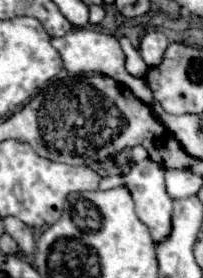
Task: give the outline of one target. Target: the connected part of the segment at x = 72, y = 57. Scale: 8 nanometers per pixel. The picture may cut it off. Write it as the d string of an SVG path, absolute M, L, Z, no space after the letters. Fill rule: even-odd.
M73 28L65 36L51 38L51 44L61 54L61 60L63 60L65 70L71 72L73 76L75 74L81 74L81 72L101 72L101 74L105 74L105 76L109 76L109 78L125 84L145 104L153 100L147 82L145 80L139 80L139 78L133 78L125 70L125 66L123 66L125 64L125 54L123 54L123 50L119 46L119 40L115 36L107 36L103 32L95 32L95 30L87 30L87 28Z

